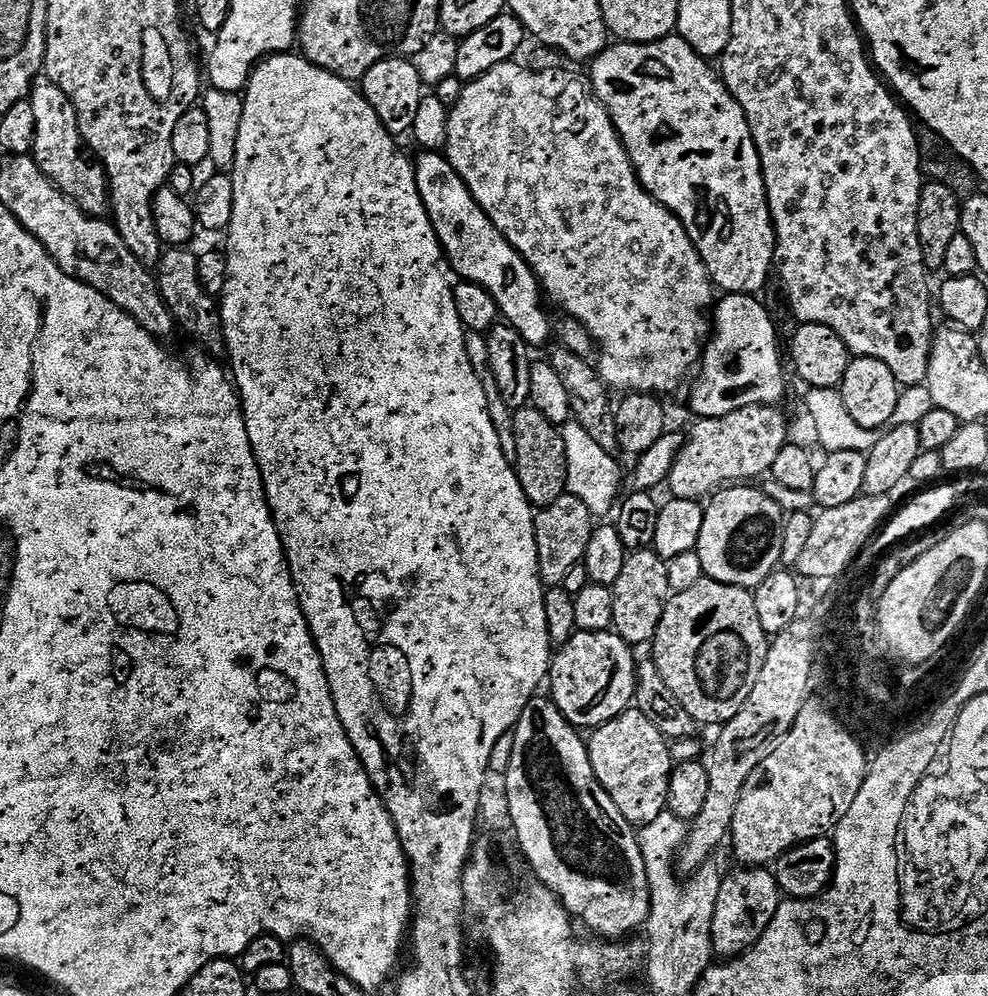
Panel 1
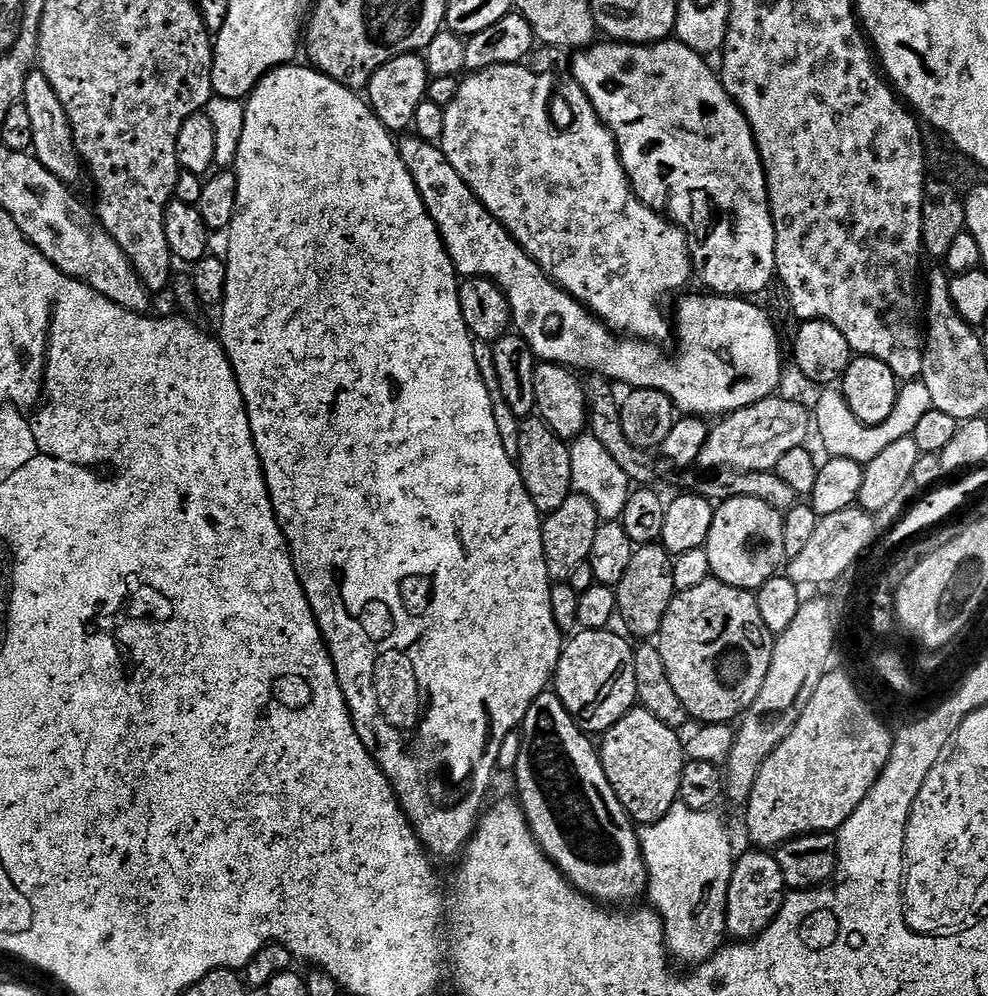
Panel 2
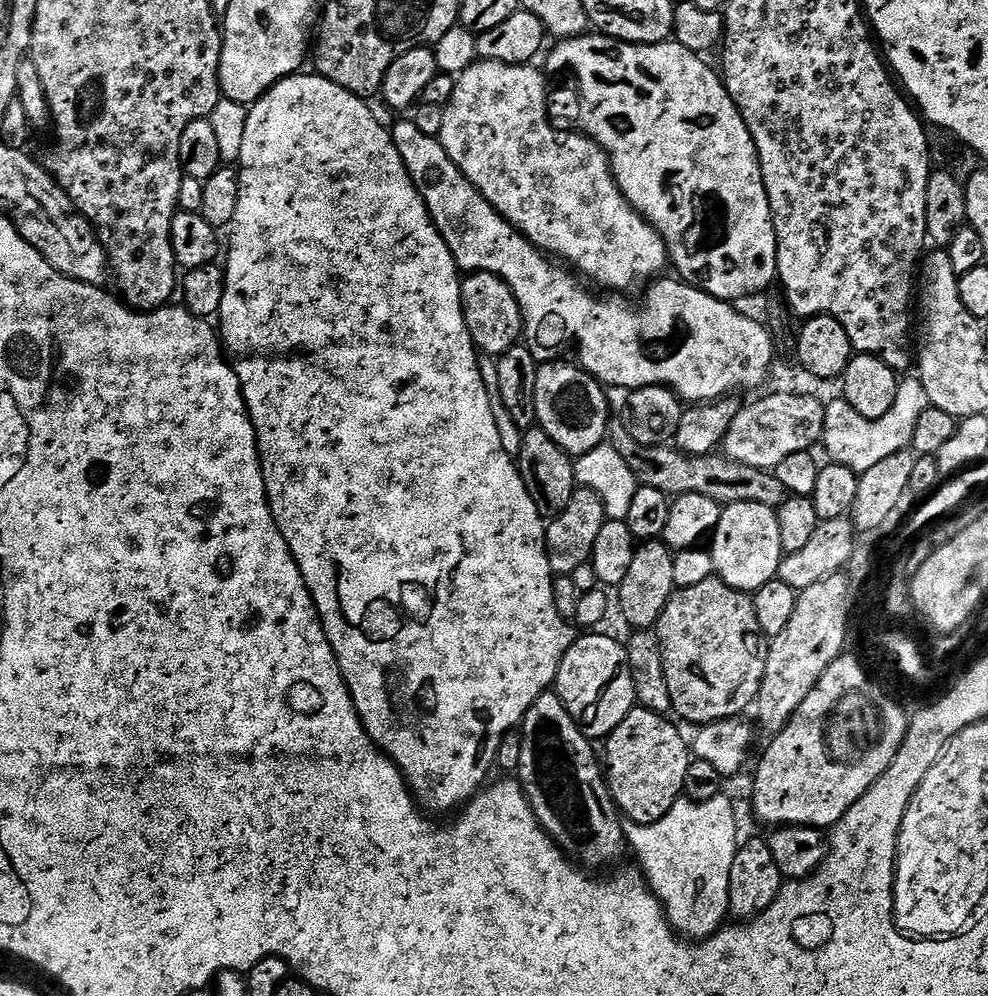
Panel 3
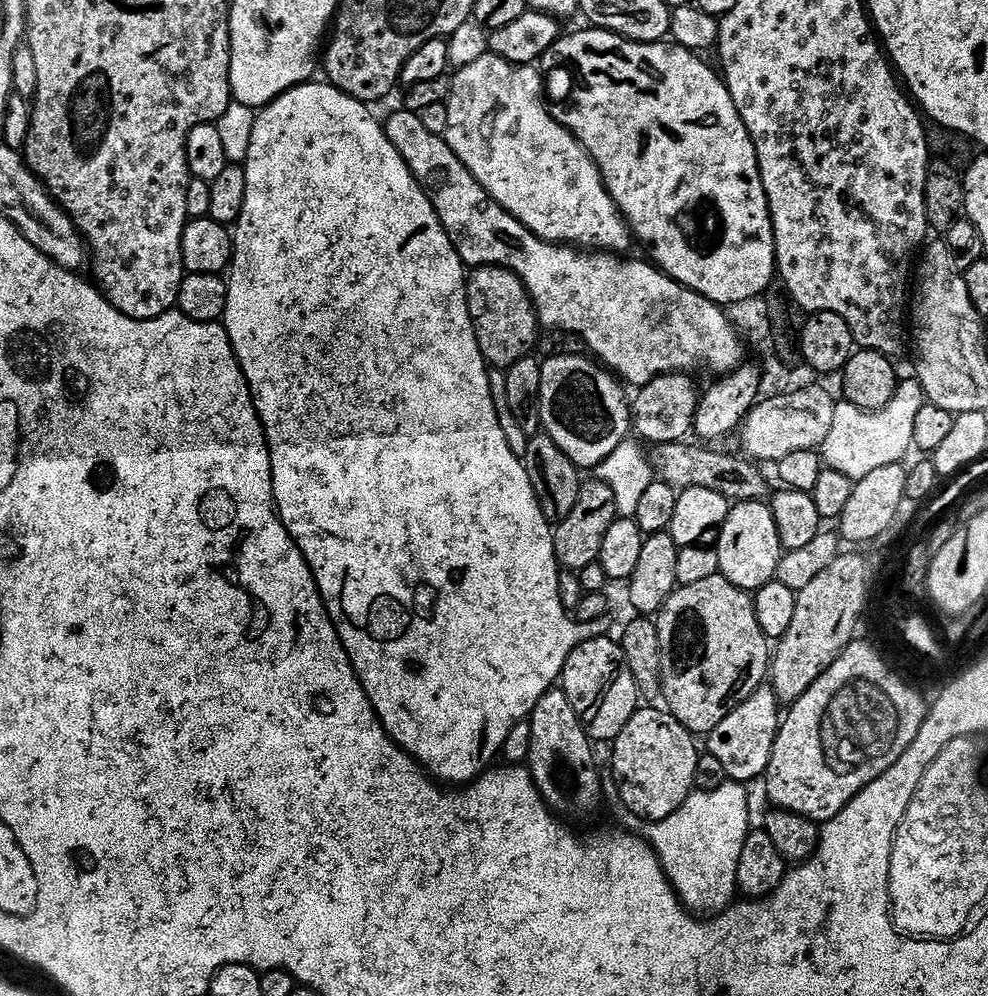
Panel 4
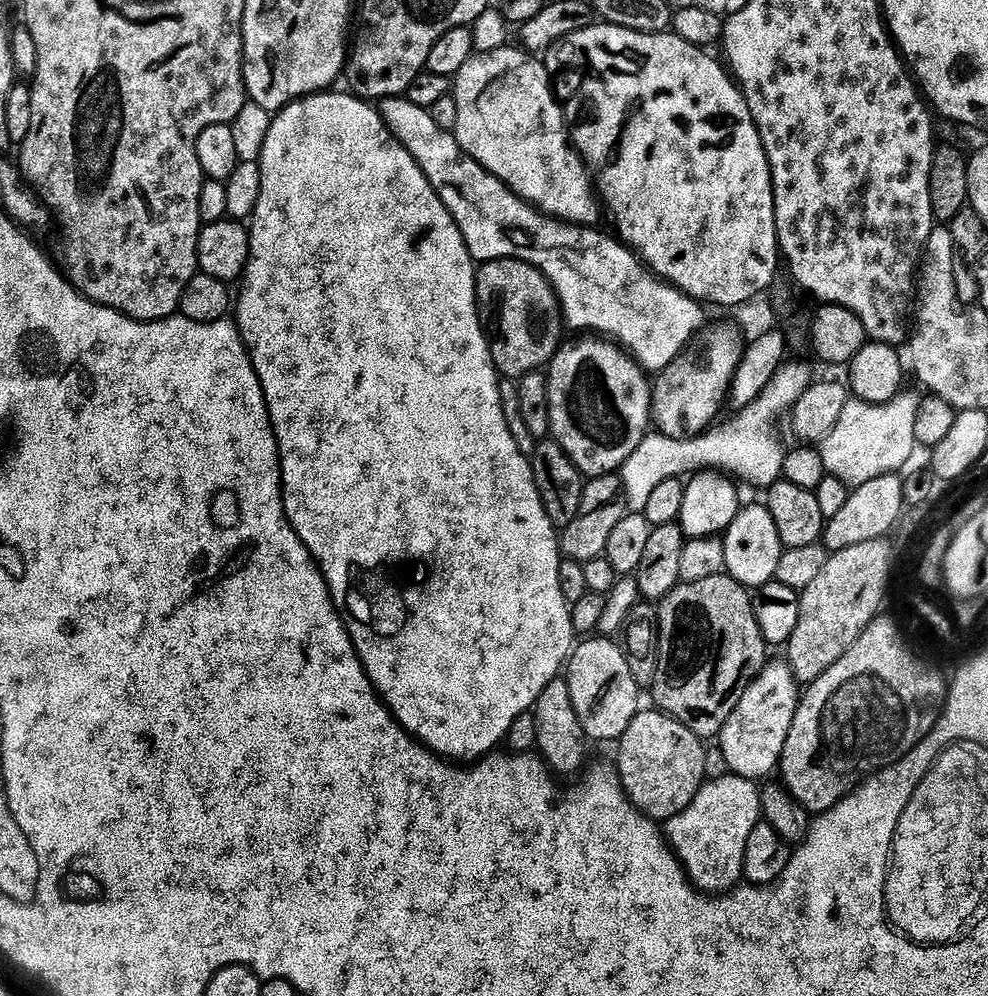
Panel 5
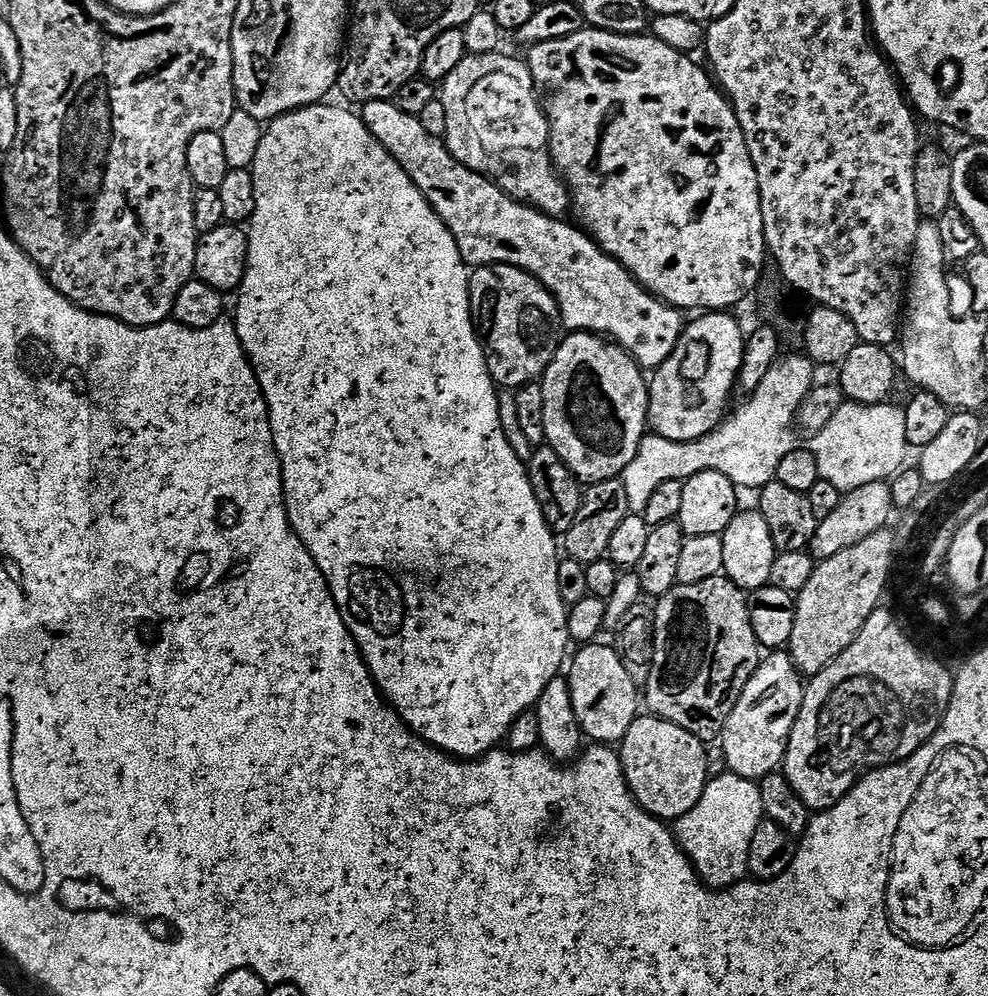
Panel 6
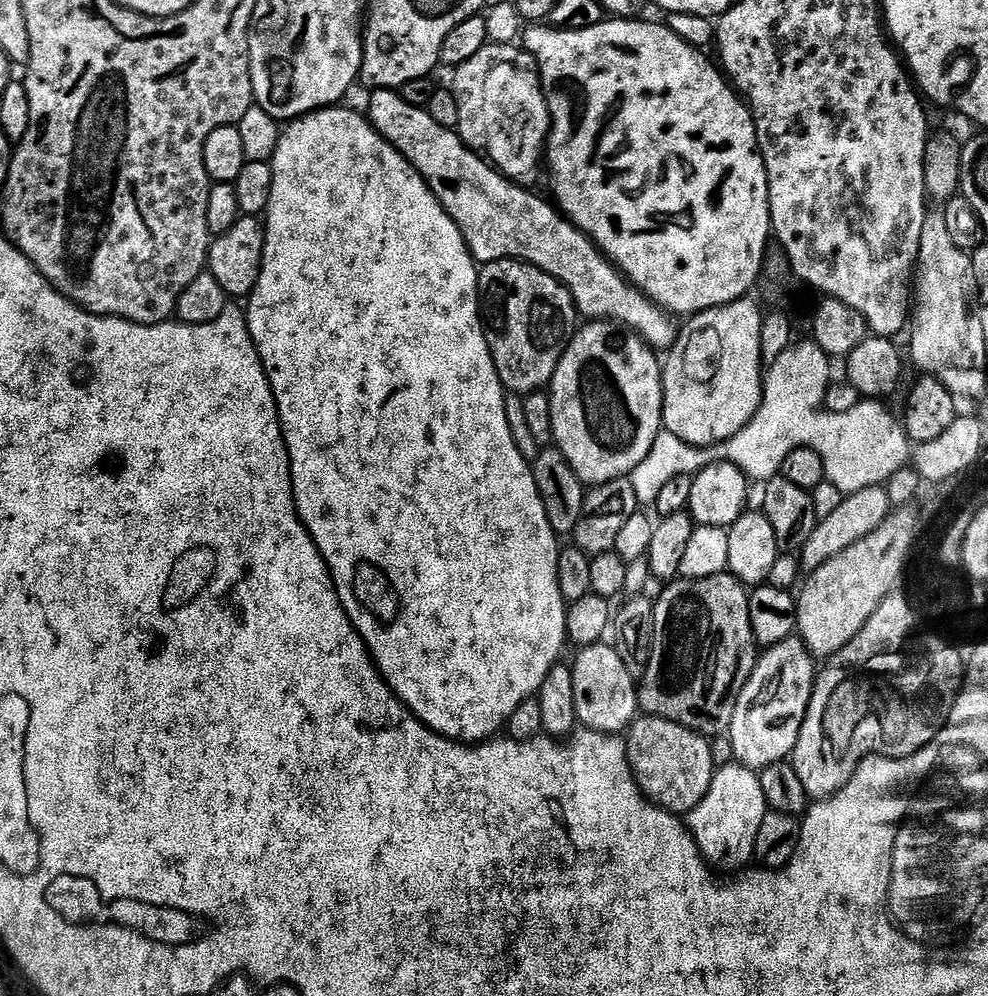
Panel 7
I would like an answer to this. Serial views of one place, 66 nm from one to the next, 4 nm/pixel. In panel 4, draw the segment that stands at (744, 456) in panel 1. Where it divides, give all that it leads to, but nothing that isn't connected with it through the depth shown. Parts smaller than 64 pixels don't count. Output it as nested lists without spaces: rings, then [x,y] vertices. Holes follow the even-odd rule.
[[[813,386],[757,403],[738,432],[745,450],[749,452],[747,455],[756,462],[777,462],[788,454],[819,449],[833,425],[838,401],[822,387]]]

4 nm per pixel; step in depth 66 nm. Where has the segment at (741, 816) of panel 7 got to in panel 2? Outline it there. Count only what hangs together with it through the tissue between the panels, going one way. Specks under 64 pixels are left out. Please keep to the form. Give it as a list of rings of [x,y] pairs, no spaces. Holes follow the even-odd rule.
[[[677,801],[658,822],[641,825],[637,829],[644,865],[647,867],[647,897],[651,898],[651,907],[659,913],[663,922],[664,943],[669,955],[688,968],[704,964],[720,950],[728,934],[727,896],[736,856],[732,854],[732,838],[717,814],[711,809],[696,811]]]

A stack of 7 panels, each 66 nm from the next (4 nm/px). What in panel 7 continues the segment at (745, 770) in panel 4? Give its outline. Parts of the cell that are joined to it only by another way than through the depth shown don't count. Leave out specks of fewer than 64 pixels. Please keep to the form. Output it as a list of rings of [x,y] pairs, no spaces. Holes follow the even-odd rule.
[[[789,638],[769,647],[753,668],[730,722],[726,739],[732,743],[735,763],[747,770],[772,768],[789,759],[798,742],[806,710],[810,706],[812,687],[816,685],[817,665],[799,639]]]

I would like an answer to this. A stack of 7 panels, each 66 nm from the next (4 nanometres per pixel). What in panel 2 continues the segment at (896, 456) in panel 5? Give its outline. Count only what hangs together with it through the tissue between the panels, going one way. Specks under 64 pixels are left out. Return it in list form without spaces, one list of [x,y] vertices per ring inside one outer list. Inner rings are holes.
[[[922,380],[905,381],[898,389],[897,400],[892,414],[876,426],[867,426],[854,416],[850,406],[836,388],[826,388],[817,406],[812,409],[812,416],[818,422],[818,430],[823,437],[826,449],[832,457],[850,459],[865,465],[882,454],[892,442],[911,436],[919,419],[932,408],[930,390]]]

